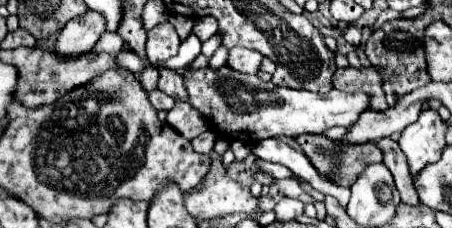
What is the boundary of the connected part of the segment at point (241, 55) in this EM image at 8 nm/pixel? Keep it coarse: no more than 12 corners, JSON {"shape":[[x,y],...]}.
{"shape":[[231,48],[227,66],[257,74],[263,56],[255,50]]}

